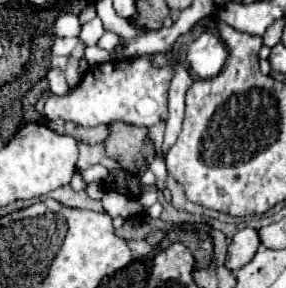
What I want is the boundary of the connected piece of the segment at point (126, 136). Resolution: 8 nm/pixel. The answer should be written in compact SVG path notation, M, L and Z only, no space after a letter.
M116 121L108 125L108 137L104 141L106 155L116 159L128 173L138 173L138 169L144 165L144 157L140 153L144 139L144 127Z

